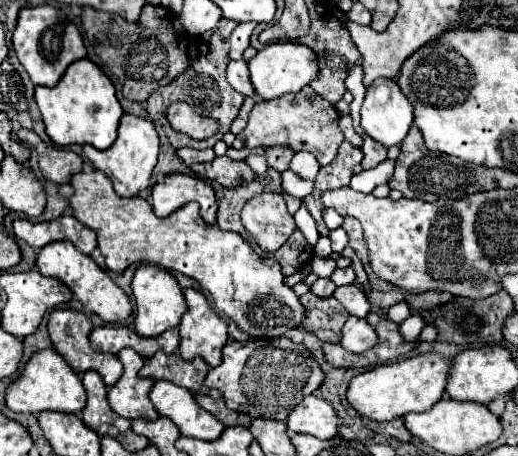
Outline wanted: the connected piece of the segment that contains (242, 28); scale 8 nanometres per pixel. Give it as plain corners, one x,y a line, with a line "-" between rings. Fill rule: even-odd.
244,22
244,24
236,26
236,30
232,32
232,38
230,38
230,58
232,60
242,60
244,50
250,46
250,34
254,28
256,28
254,22

